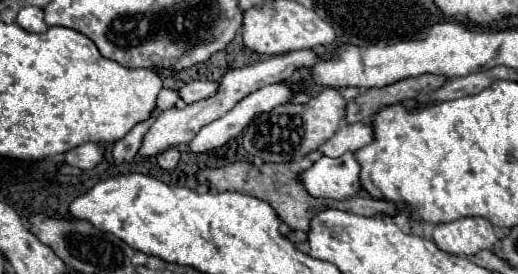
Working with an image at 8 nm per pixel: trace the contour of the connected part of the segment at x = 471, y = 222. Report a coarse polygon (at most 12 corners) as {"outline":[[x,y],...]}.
{"outline":[[467,216],[437,224],[443,252],[471,256],[497,244],[491,222]]}

